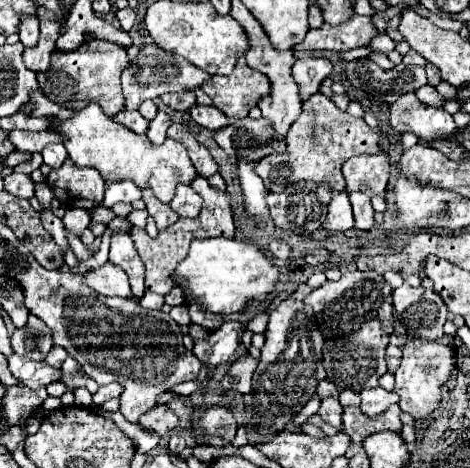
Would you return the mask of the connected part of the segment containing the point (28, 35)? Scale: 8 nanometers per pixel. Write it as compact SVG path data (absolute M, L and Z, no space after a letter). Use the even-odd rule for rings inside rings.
M21 17L19 37L21 37L21 43L25 47L37 45L37 39L39 39L39 21L37 21L37 17Z

